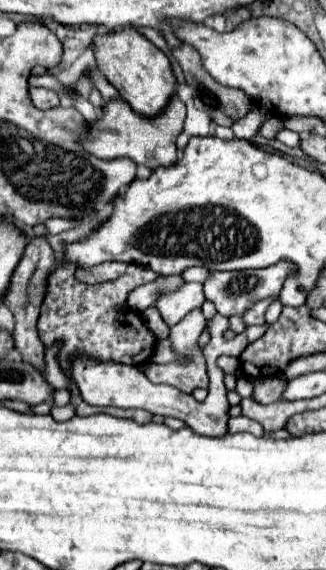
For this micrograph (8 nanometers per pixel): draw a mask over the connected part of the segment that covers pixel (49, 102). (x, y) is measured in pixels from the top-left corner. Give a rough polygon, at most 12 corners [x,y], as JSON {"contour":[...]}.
{"contour":[[30,87],[30,99],[38,109],[60,105],[58,93]]}

